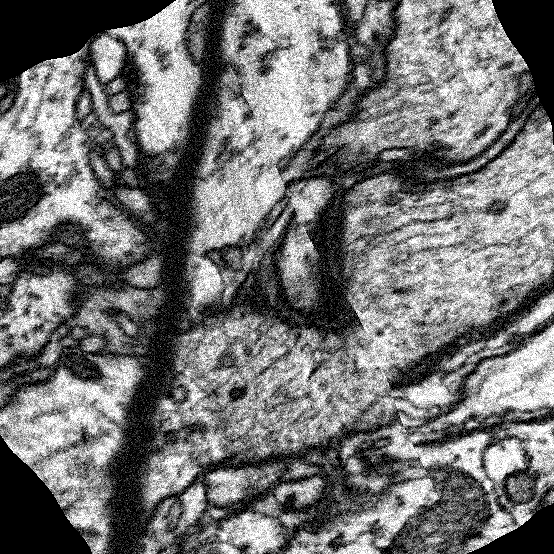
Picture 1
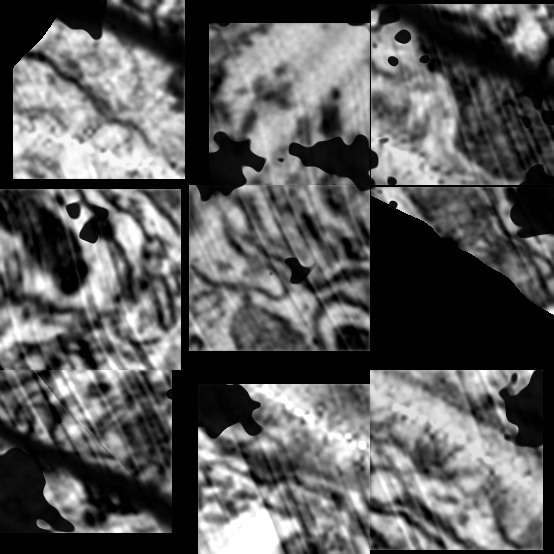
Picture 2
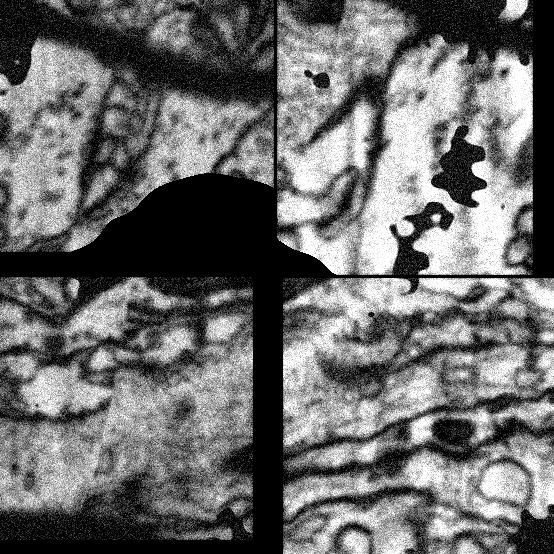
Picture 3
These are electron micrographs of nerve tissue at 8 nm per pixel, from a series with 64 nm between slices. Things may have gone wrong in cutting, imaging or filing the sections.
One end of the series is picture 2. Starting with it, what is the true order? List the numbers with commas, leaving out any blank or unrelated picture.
2, 3, 1

